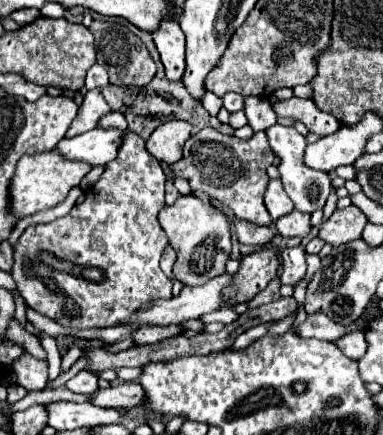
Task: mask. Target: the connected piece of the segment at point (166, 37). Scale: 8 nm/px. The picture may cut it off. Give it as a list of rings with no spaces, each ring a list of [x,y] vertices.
[[[168,19],[162,21],[160,29],[152,33],[154,43],[158,47],[160,59],[166,69],[168,81],[180,81],[184,73],[184,37],[182,29],[178,29],[178,23]]]

